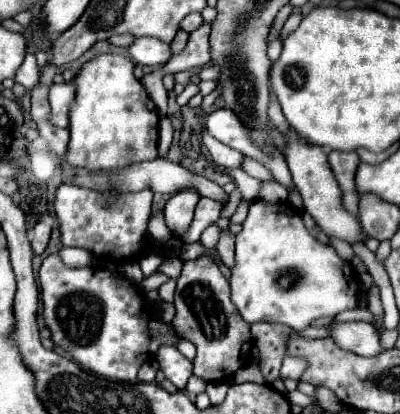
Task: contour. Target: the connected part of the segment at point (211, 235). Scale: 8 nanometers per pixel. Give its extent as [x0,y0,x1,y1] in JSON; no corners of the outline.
[200,225,220,249]

